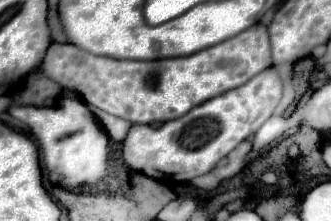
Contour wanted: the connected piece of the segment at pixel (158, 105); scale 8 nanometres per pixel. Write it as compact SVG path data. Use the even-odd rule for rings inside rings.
M257 23L251 29L245 29L237 37L231 37L215 47L207 47L187 57L157 61L119 61L111 57L91 55L69 43L51 43L41 71L61 87L81 93L85 103L111 115L119 115L131 123L147 125L183 117L203 101L209 101L211 97L247 83L251 77L271 65L273 61L267 27Z

